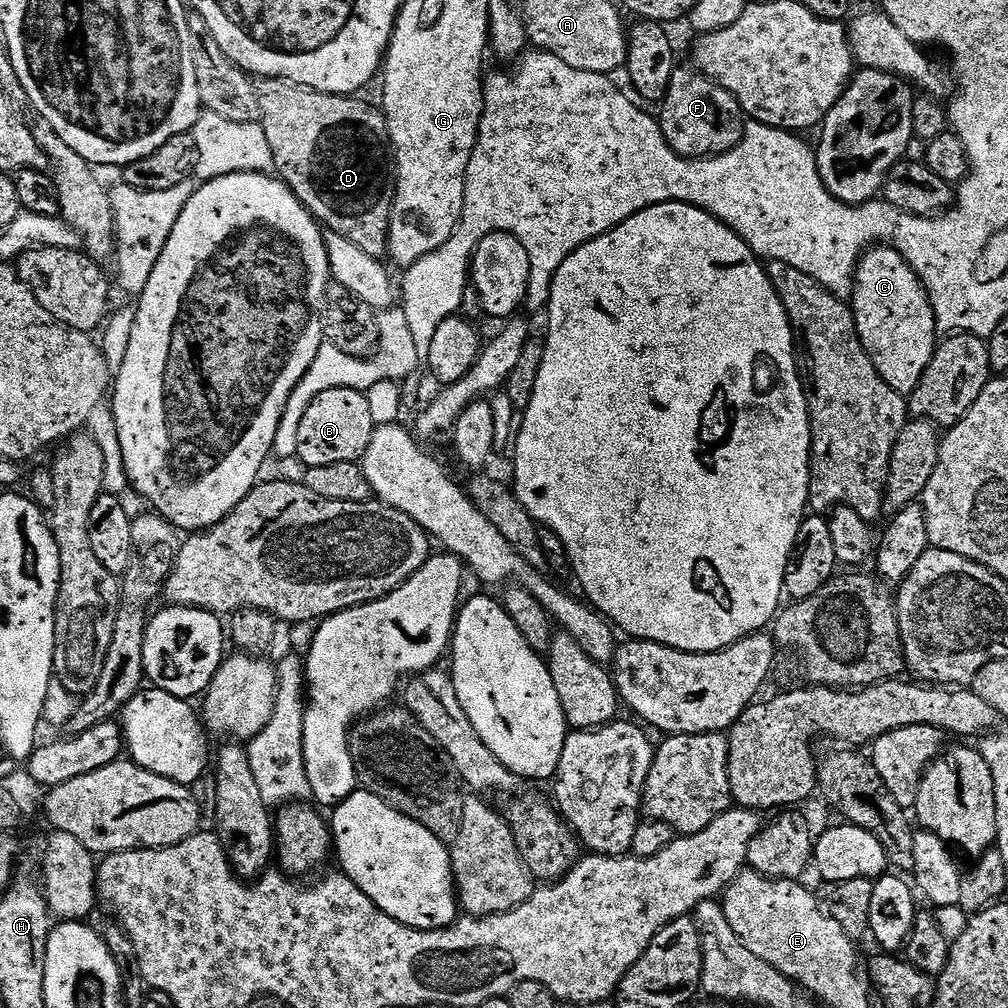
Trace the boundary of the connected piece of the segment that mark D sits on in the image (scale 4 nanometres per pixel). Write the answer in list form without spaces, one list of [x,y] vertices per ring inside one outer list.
[[[258,76],[252,80],[252,86],[260,103],[258,123],[274,154],[272,167],[275,175],[284,181],[284,185],[304,203],[327,231],[342,234],[342,238],[350,238],[350,242],[366,250],[366,254],[377,258],[387,257],[392,203],[396,197],[396,174],[392,139],[383,111],[377,105],[375,108],[359,100],[361,97],[356,94],[339,96],[329,92],[315,92],[313,88],[282,78]]]

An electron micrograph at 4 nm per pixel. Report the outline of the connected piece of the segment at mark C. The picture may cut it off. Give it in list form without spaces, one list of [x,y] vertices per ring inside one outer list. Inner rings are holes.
[[[873,246],[856,265],[856,283],[850,297],[852,316],[856,319],[858,338],[874,362],[874,370],[882,374],[882,382],[905,398],[922,380],[938,343],[936,315],[924,283],[897,248]]]

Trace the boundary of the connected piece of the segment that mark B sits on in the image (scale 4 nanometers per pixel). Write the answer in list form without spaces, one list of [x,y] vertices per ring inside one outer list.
[[[331,388],[314,402],[302,414],[302,422],[298,422],[297,461],[304,463],[305,469],[314,466],[330,466],[334,462],[359,461],[364,455],[366,446],[370,446],[372,432],[378,425],[372,413],[374,405],[367,400],[365,393],[359,388]]]

